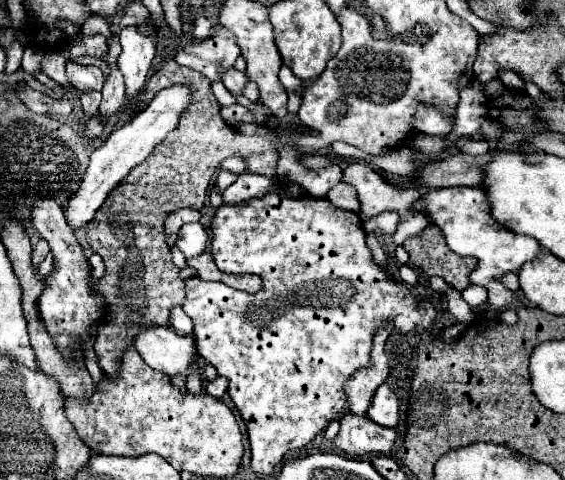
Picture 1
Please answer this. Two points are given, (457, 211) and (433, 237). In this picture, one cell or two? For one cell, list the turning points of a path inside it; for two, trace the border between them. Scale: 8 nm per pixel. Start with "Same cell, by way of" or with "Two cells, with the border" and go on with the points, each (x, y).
Two cells, with the border (432, 224), (441, 228), (451, 251), (462, 256), (474, 257), (478, 261), (477, 266), (472, 270), (472, 274), (469, 277), (470, 284)

